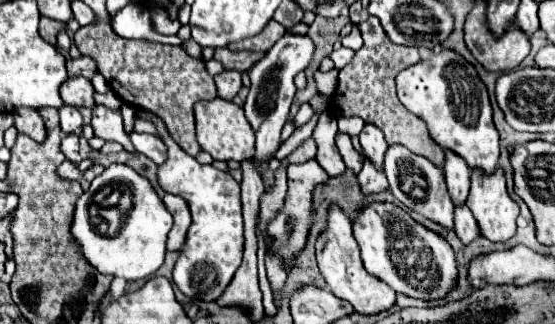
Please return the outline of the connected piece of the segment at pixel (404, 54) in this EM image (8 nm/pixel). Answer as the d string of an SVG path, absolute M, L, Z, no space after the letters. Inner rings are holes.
M367 17L361 23L361 33L365 41L363 47L355 53L353 61L339 71L339 85L333 95L333 111L339 115L357 115L363 121L375 123L385 133L387 143L403 143L413 153L419 153L435 165L443 167L443 149L435 141L431 141L423 119L415 117L415 113L411 115L395 93L395 75L401 69L417 63L421 59L419 51L409 45L395 45L387 37L387 33L383 33L383 27L379 25L377 17Z

